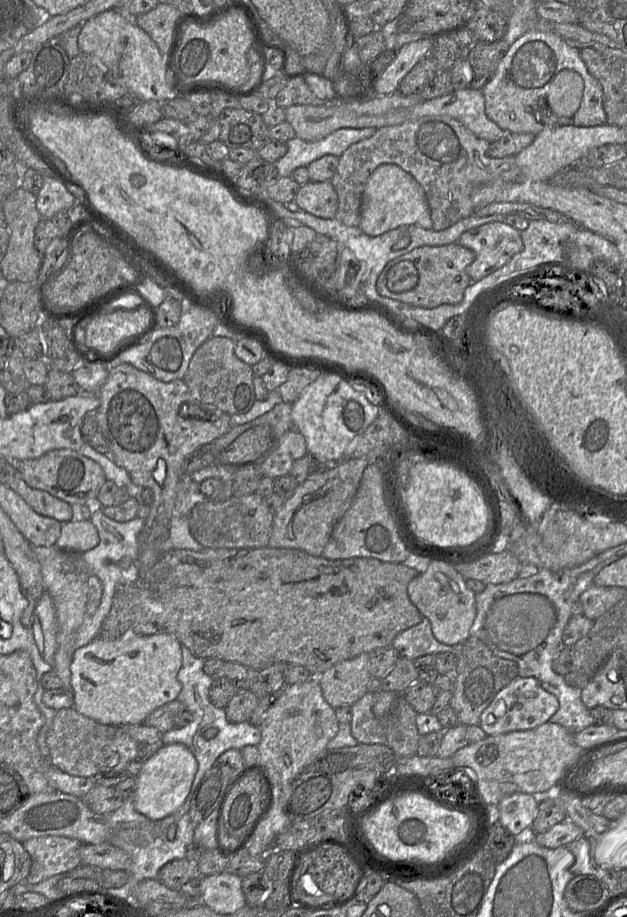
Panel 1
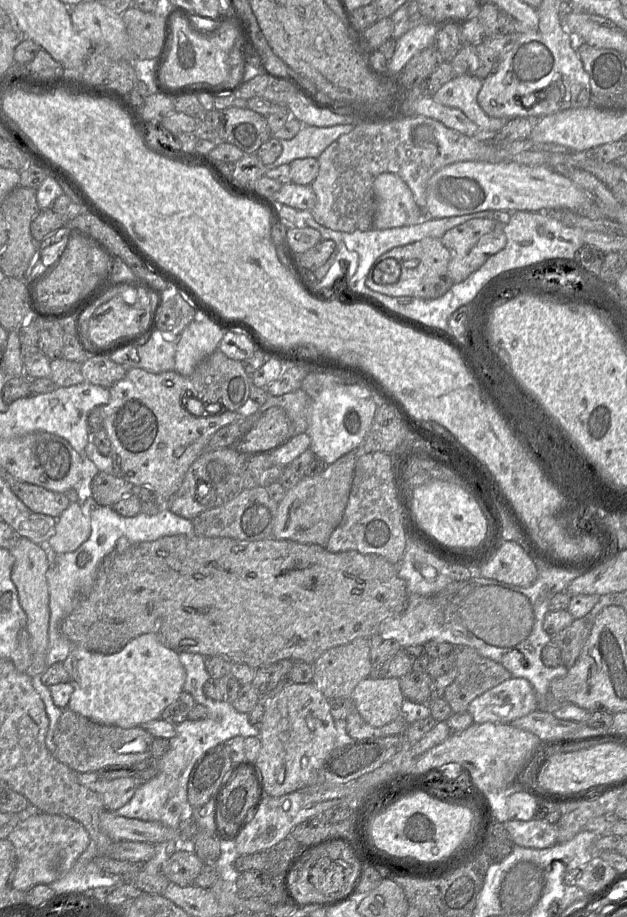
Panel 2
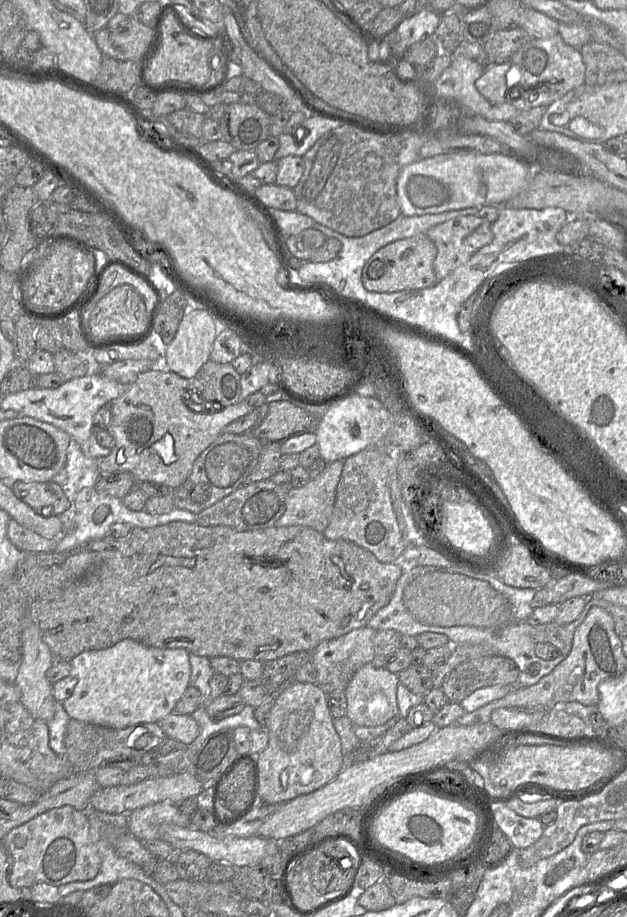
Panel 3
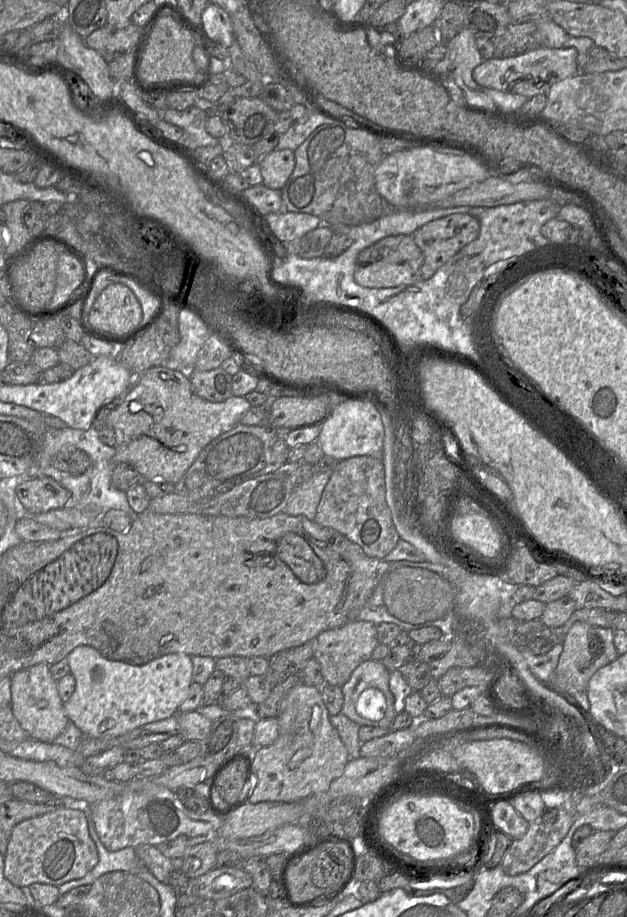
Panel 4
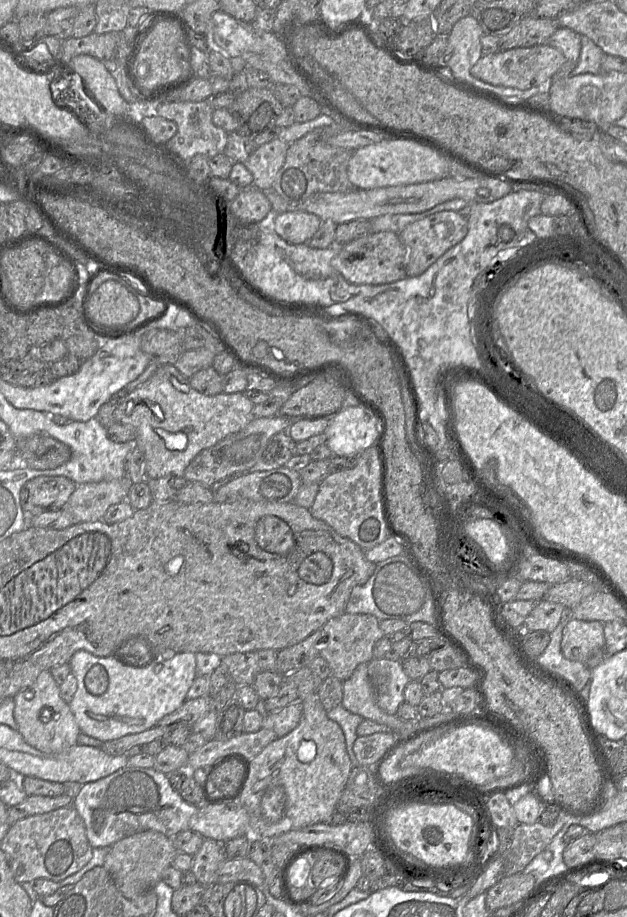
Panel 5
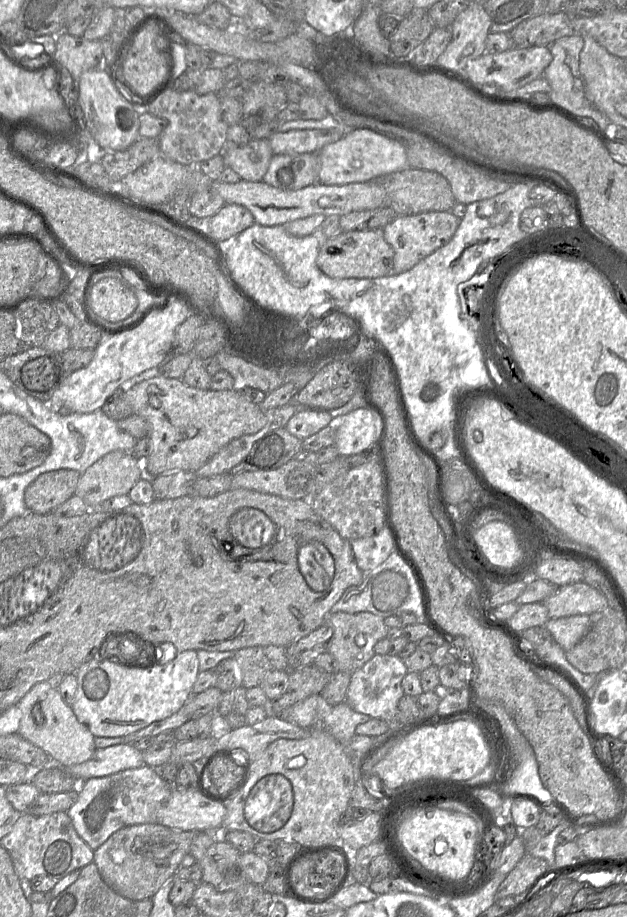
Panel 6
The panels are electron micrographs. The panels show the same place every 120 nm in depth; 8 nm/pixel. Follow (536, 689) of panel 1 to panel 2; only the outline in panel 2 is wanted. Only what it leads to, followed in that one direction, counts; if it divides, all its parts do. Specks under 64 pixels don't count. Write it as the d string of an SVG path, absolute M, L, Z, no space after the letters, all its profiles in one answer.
M512 677L476 697L468 712L474 723L510 724L537 709L537 697L530 682Z

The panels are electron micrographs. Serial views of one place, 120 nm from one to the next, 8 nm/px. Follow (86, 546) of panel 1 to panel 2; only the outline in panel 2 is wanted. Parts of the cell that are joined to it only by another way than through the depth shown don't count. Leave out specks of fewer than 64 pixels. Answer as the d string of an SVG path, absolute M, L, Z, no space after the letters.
M70 502L68 508L57 518L55 534L48 540L51 555L77 550L90 534L90 515L83 512L82 502Z

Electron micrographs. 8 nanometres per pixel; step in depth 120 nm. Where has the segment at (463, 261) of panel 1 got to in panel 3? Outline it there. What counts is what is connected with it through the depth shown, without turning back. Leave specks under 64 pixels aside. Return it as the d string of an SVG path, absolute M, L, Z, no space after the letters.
M426 234L396 240L376 251L365 263L362 283L370 292L392 293L433 287L438 282L434 272L437 248Z

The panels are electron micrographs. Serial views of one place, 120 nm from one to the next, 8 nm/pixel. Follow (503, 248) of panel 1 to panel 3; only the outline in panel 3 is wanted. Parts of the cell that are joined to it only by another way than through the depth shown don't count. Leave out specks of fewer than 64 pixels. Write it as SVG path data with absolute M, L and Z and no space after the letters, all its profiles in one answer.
M477 215L459 216L430 228L426 235L437 248L434 272L437 280L442 280L460 265L466 263L480 248L491 243L493 233L491 222Z

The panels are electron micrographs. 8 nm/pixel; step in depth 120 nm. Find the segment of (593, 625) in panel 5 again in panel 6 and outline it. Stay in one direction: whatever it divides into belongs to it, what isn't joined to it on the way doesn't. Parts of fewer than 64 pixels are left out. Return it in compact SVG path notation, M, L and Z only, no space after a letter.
M573 615L561 618L550 618L544 626L554 640L564 650L572 649L589 631L589 615Z

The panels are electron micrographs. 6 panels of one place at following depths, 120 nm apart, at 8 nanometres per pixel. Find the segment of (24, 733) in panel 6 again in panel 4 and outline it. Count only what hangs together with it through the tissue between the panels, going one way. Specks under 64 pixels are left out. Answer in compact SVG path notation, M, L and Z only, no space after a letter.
M39 663L19 670L11 675L11 710L20 726L29 738L51 743L65 729L69 722L64 713L64 702L61 700L57 681L50 673L50 666Z

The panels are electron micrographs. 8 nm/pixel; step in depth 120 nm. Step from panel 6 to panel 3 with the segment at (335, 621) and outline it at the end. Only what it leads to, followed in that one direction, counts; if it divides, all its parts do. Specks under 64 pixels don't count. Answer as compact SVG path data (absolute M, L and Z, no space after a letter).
M369 626L322 642L311 652L311 661L317 671L317 684L326 692L344 691L353 675L364 665L371 663L375 656L374 631Z

